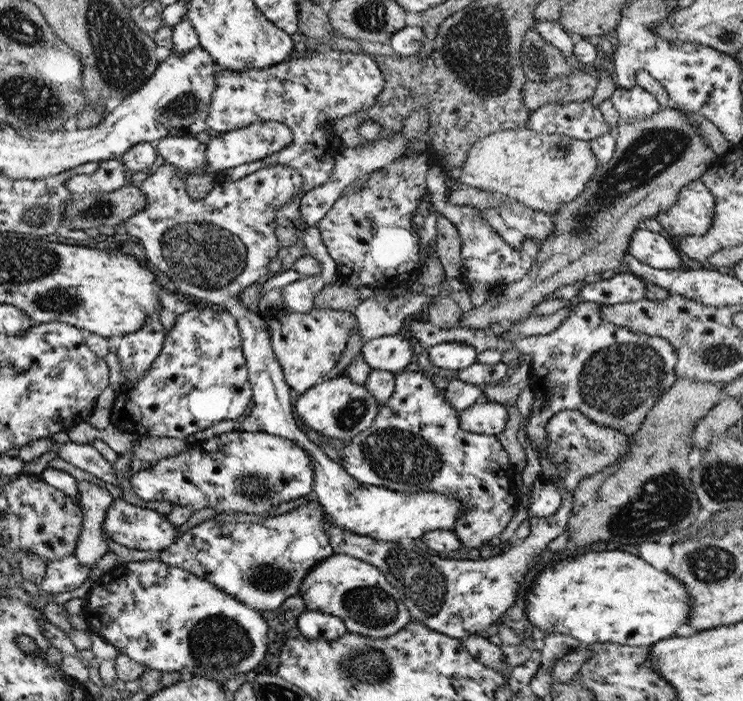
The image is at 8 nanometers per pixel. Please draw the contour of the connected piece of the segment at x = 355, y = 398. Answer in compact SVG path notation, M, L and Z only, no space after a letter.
M344 372L334 378L327 379L311 389L304 391L296 400L296 414L303 428L312 429L328 438L339 438L347 441L360 432L364 432L373 423L379 404L364 384L356 384Z

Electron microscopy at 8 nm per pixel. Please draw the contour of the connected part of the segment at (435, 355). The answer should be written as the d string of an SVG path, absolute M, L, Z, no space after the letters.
M457 340L436 344L427 351L430 362L440 369L459 371L477 362L477 350Z

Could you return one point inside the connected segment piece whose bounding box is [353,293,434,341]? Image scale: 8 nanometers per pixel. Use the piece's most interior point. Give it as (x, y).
(377, 316)

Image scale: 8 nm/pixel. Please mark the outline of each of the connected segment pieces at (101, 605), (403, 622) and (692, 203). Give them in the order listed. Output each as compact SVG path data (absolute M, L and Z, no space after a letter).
M158 559L117 564L94 581L82 610L88 630L106 639L119 654L129 656L148 669L180 671L183 677L200 675L219 683L238 673L255 670L272 650L268 646L268 625L261 613L216 585Z
M332 554L312 567L298 596L308 611L334 615L342 619L348 632L374 639L392 637L411 621L402 598L380 570L347 554Z
M696 179L680 190L671 213L653 216L668 237L703 236L712 227L715 200L708 187Z

